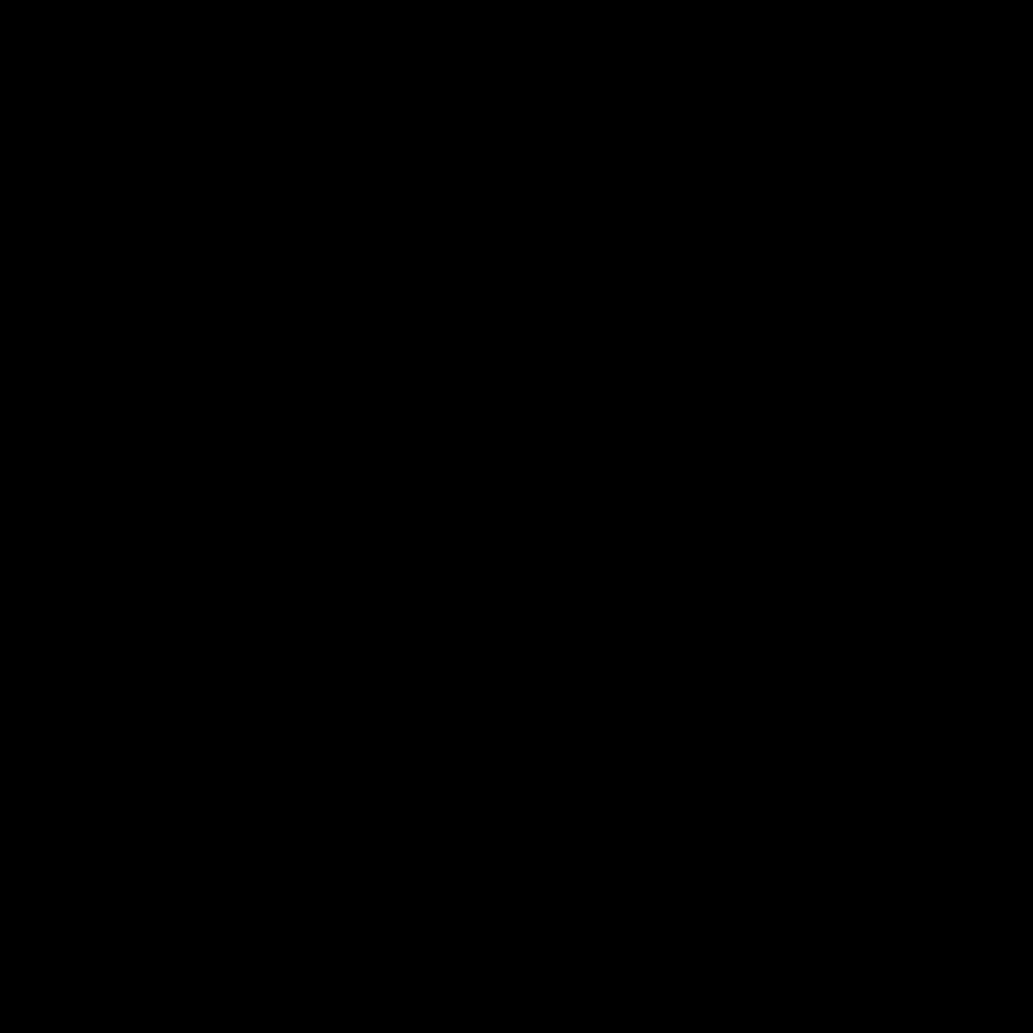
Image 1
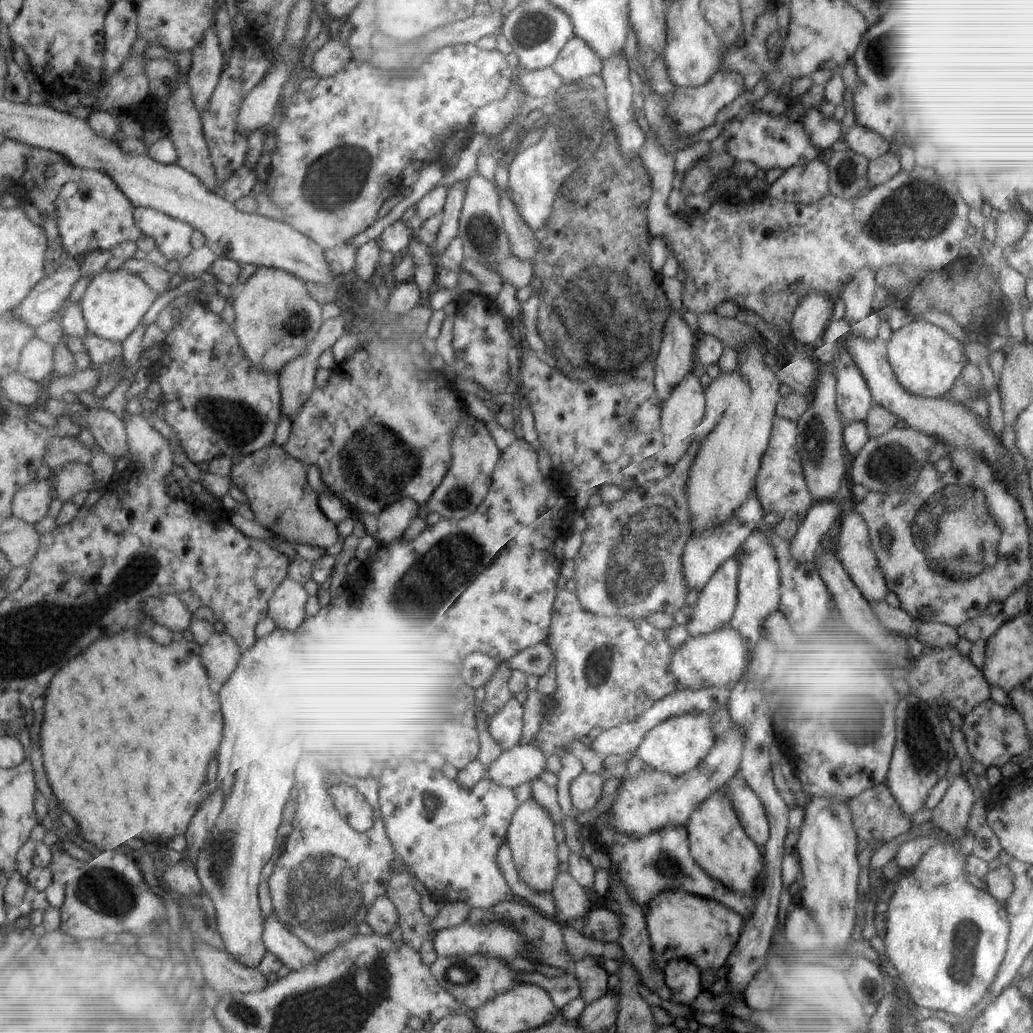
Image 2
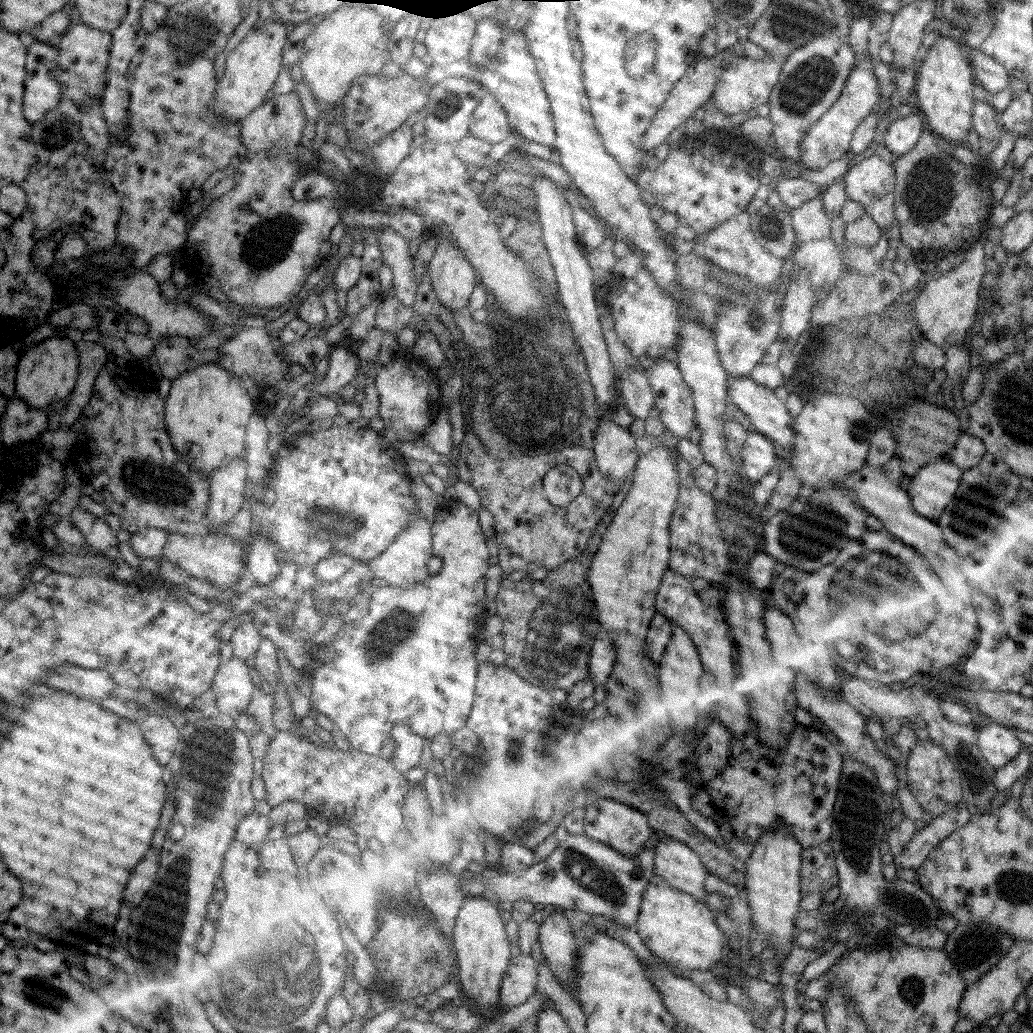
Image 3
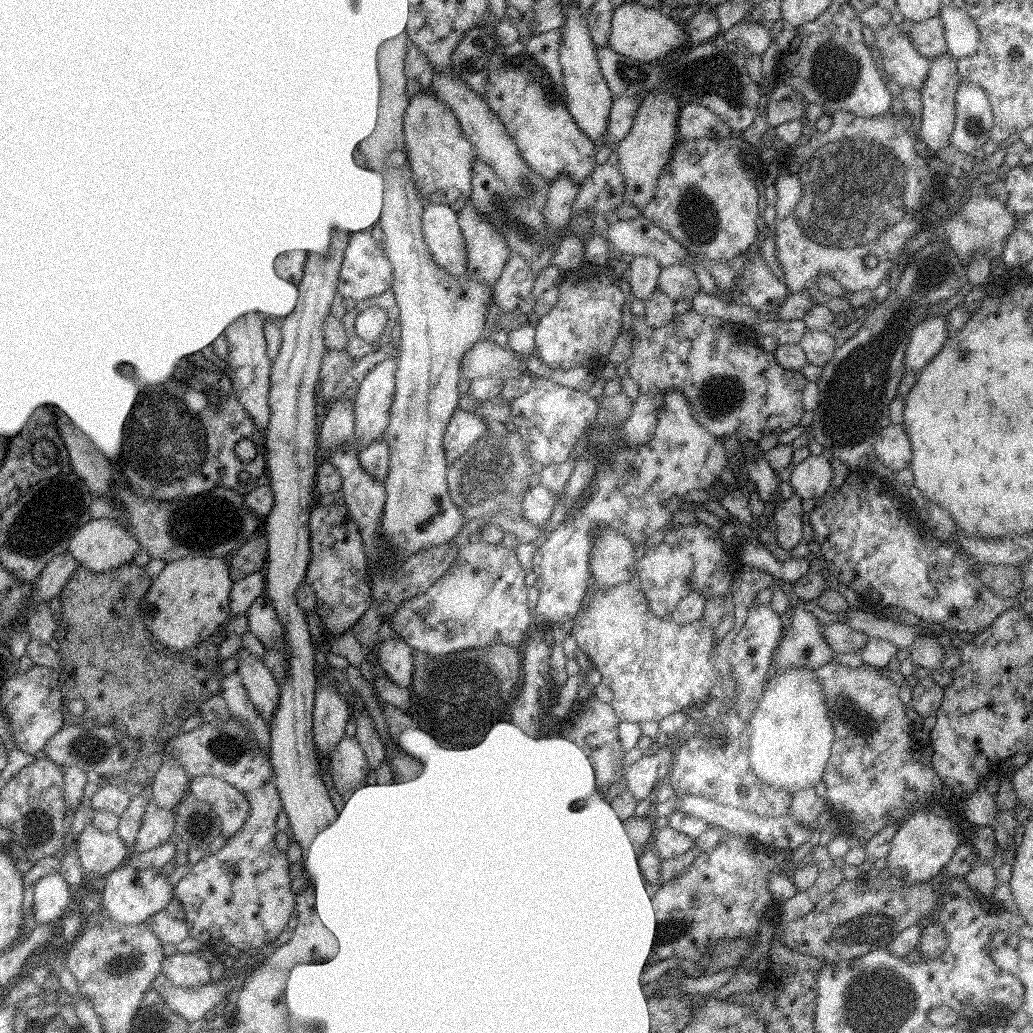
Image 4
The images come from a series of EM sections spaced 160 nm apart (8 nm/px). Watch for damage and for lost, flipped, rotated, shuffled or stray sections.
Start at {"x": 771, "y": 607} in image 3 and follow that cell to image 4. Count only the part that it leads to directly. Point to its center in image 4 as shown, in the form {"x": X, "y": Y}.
{"x": 249, "y": 367}

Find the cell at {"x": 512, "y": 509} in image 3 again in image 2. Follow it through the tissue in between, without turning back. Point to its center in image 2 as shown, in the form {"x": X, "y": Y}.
{"x": 606, "y": 443}

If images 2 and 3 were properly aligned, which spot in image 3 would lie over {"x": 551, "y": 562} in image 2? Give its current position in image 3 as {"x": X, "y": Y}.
{"x": 469, "y": 641}

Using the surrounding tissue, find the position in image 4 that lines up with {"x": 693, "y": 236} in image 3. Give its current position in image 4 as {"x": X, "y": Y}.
{"x": 273, "y": 840}

